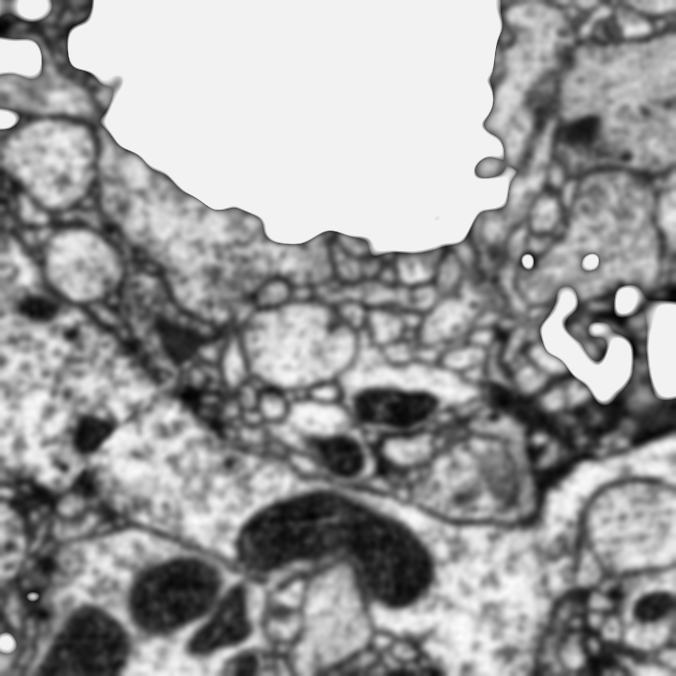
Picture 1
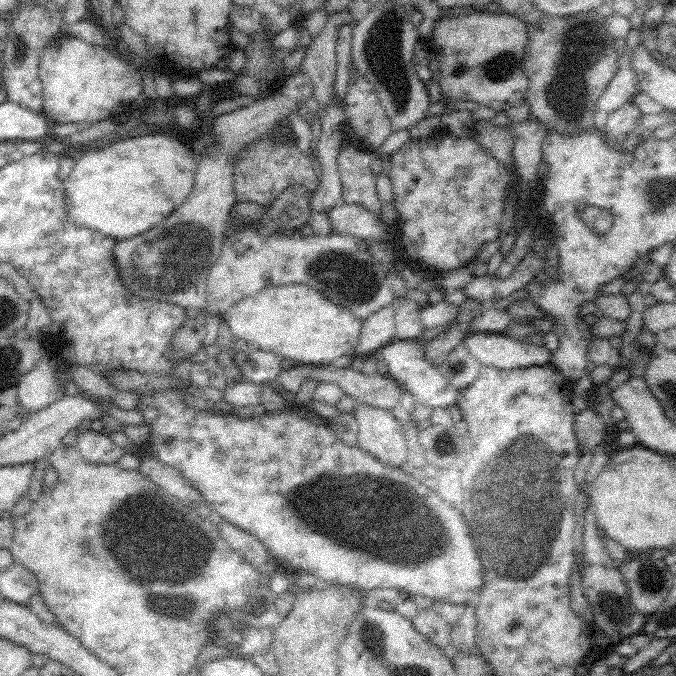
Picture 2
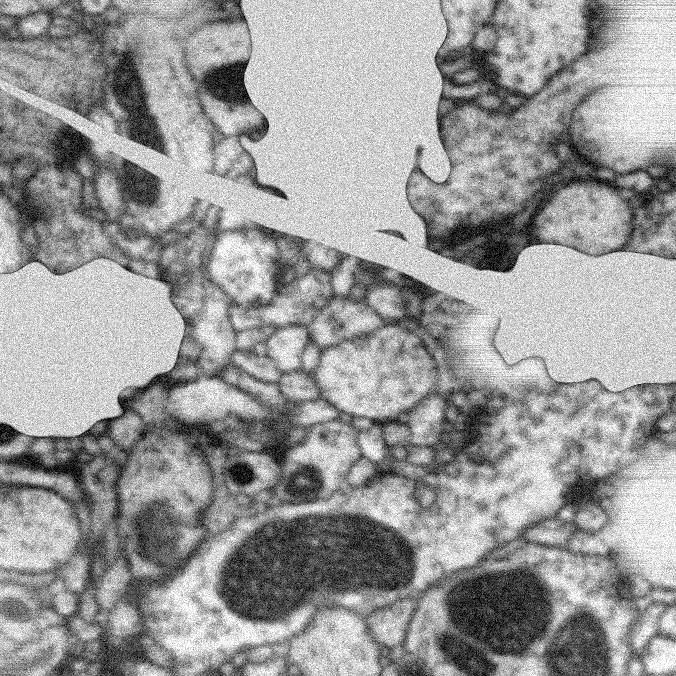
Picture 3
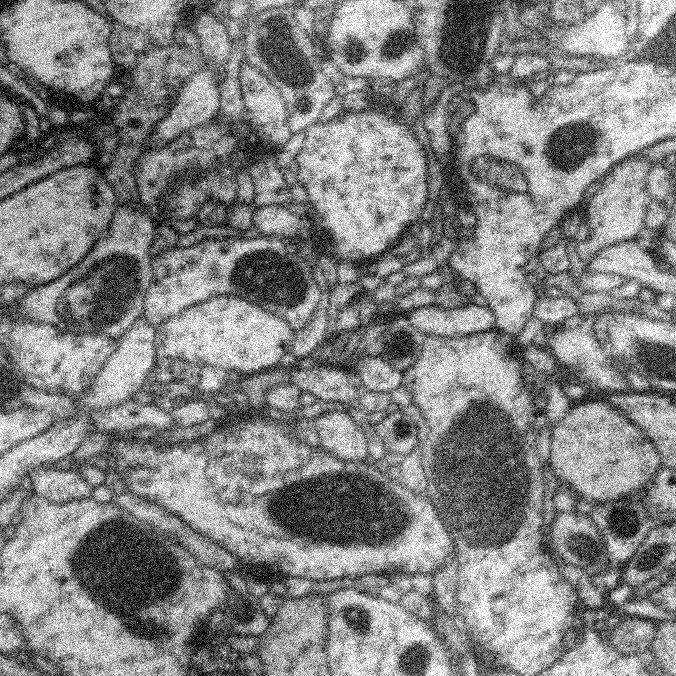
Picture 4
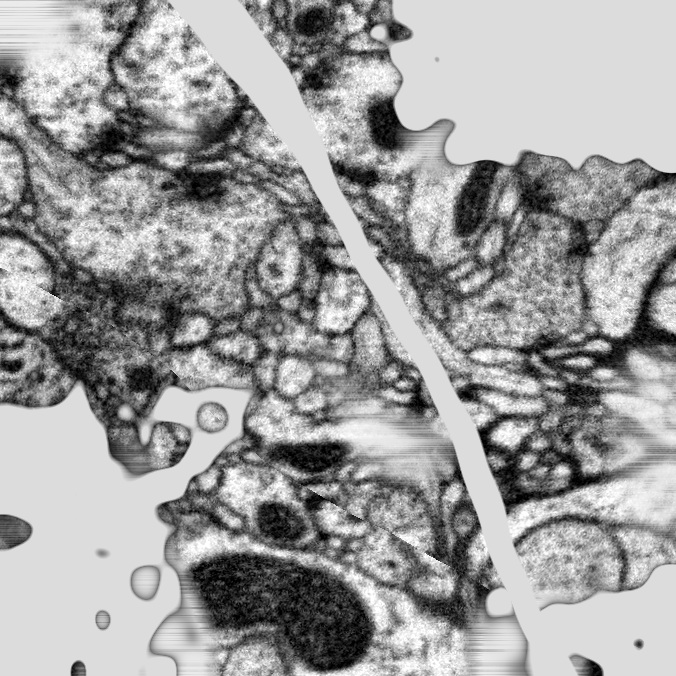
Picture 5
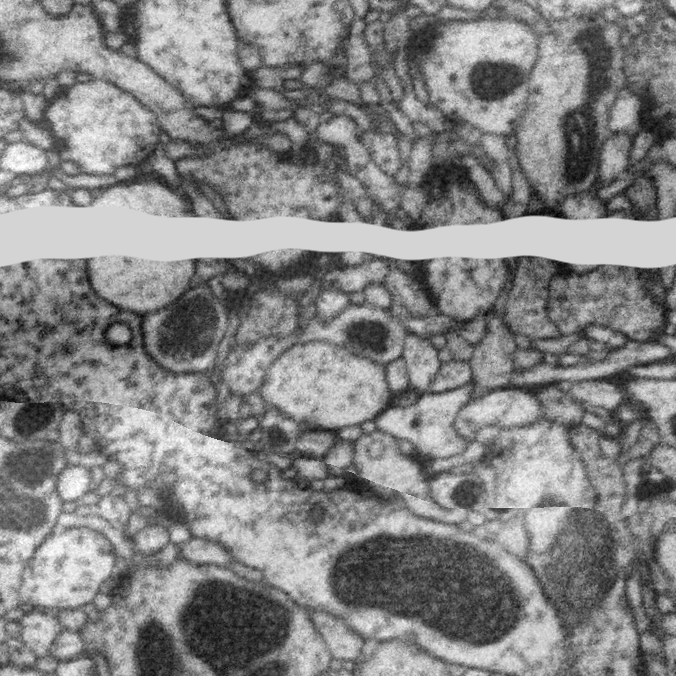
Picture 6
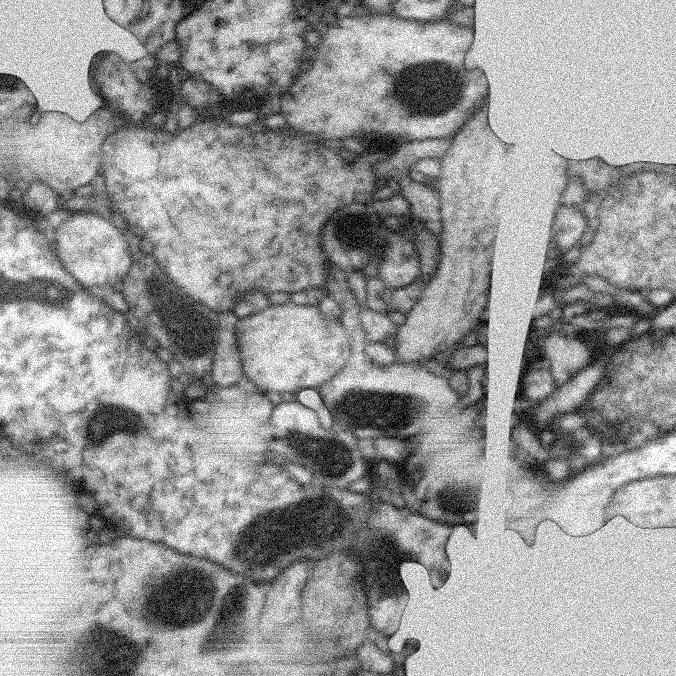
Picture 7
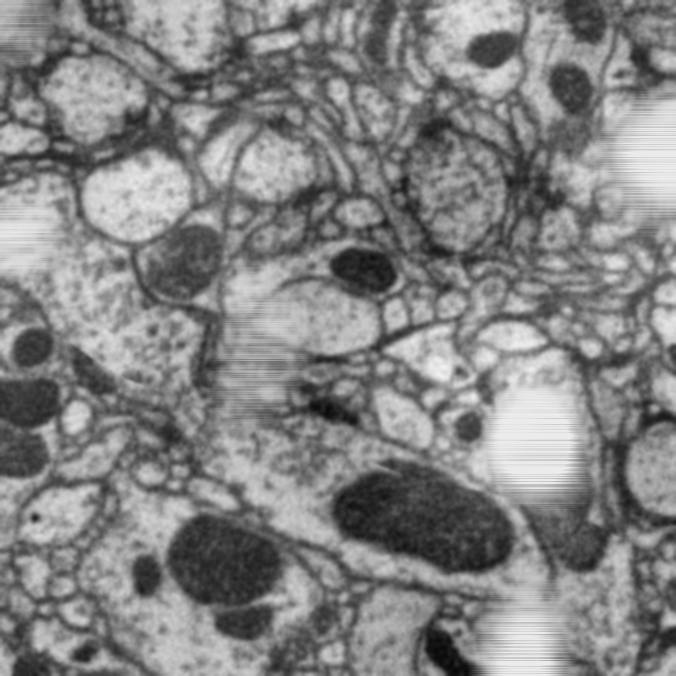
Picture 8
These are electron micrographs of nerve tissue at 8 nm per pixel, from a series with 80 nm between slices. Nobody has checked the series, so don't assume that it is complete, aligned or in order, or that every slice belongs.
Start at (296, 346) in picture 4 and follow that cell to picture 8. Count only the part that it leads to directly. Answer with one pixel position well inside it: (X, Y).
(396, 317)

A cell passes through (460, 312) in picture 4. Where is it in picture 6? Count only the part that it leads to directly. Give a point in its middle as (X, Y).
(516, 407)

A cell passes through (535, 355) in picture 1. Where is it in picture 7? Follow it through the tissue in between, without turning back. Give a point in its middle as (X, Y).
(569, 356)

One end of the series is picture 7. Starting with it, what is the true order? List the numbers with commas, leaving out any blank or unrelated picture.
7, 1, 5, 3, 6, 8, 2, 4

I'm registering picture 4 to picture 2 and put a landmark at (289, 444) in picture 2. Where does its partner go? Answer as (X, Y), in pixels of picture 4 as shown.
(249, 452)

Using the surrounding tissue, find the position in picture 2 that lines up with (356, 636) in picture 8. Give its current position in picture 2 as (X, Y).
(291, 629)

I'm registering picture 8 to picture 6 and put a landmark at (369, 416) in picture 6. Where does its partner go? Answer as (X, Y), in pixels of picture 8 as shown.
(369, 345)

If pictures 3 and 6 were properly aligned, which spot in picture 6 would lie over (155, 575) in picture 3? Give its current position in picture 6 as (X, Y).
(586, 600)

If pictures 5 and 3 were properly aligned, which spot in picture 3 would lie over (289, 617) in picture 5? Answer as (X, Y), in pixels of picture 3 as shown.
(301, 572)

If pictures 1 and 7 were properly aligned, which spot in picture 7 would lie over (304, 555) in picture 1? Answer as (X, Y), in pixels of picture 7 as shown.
(298, 559)

